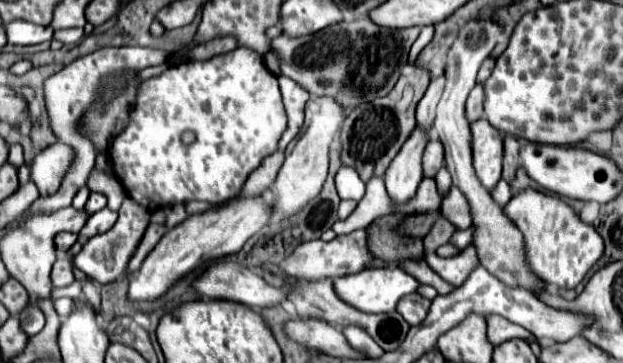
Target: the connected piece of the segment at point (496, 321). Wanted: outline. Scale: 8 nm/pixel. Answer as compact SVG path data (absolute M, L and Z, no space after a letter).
M485 316L485 320L487 320L487 336L489 336L487 340L491 340L493 346L497 346L505 340L511 340L511 338L523 338L533 344L539 344L537 338L531 336L523 326L511 324L509 320L503 320L503 316Z

